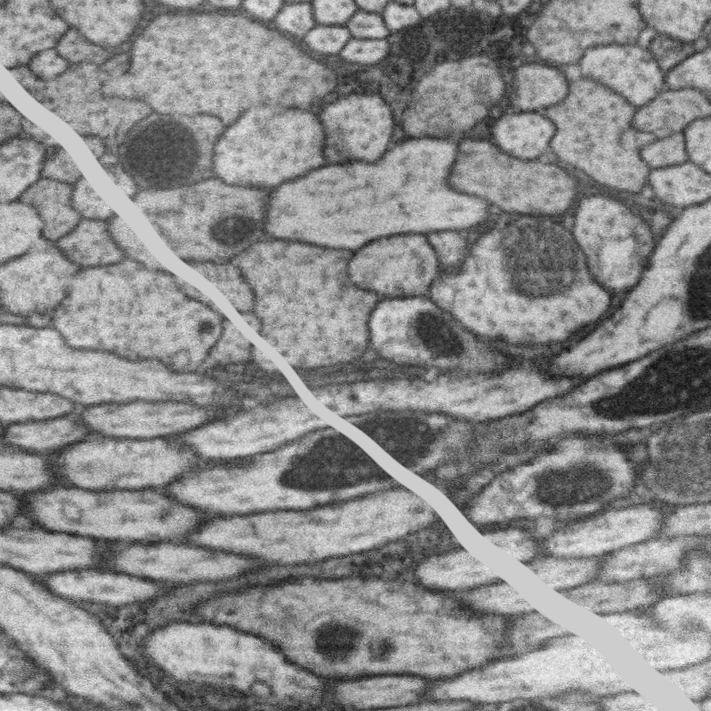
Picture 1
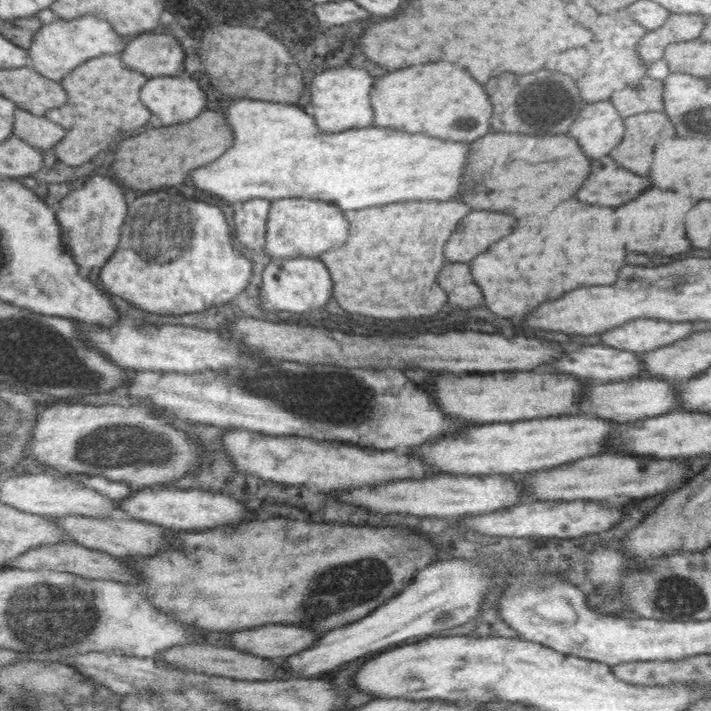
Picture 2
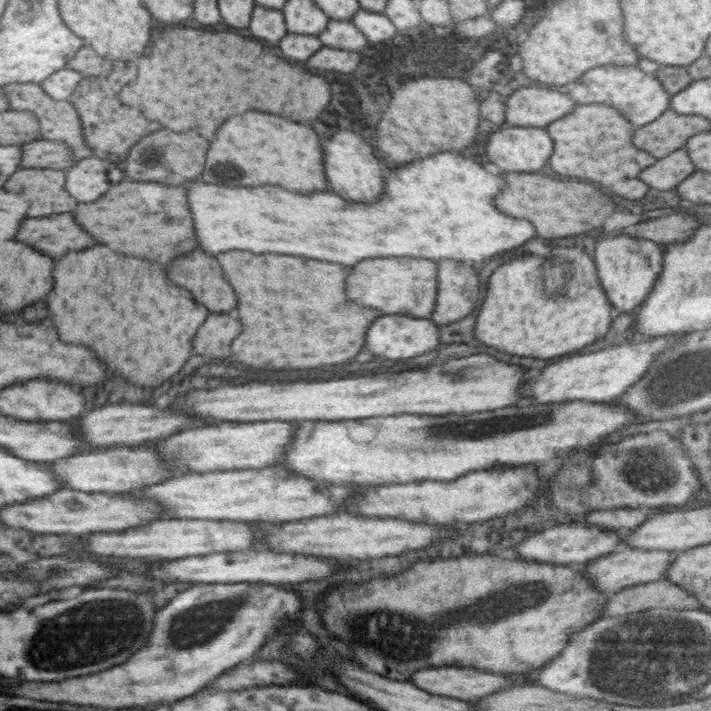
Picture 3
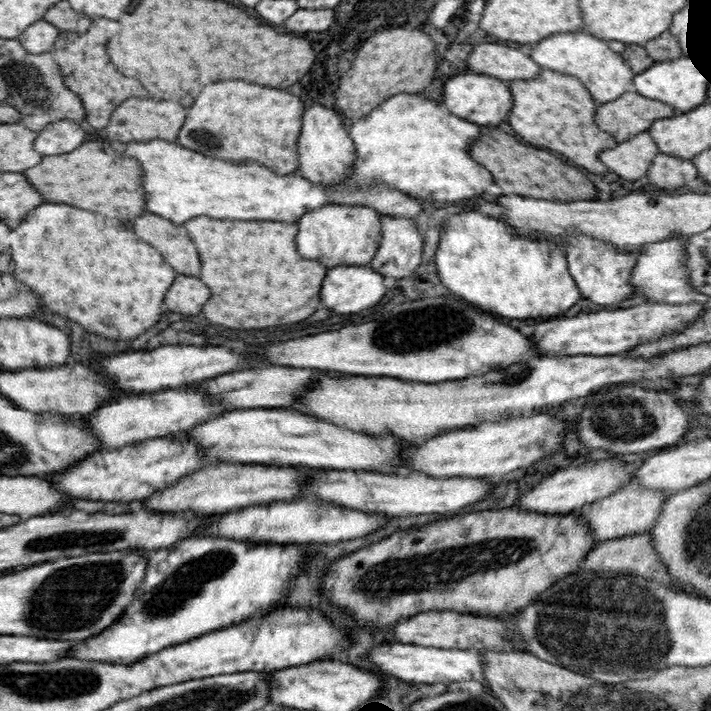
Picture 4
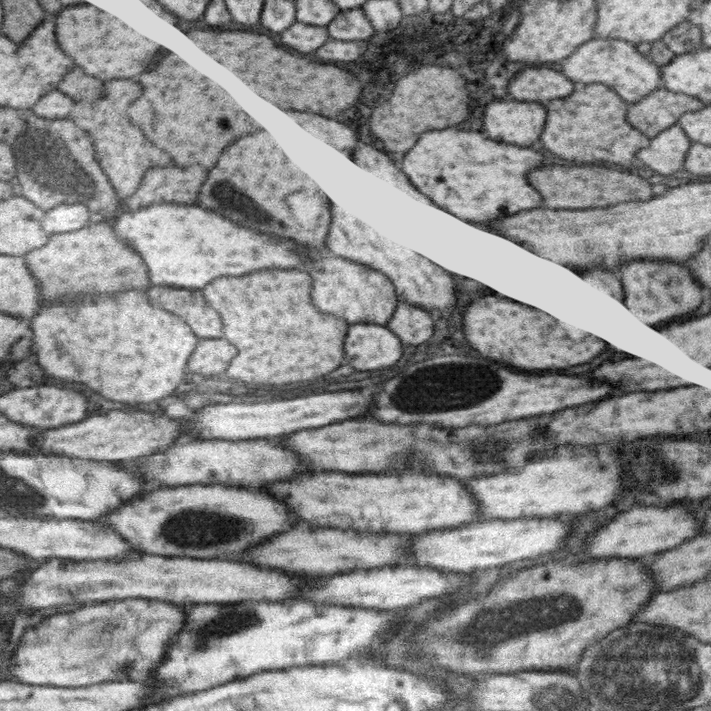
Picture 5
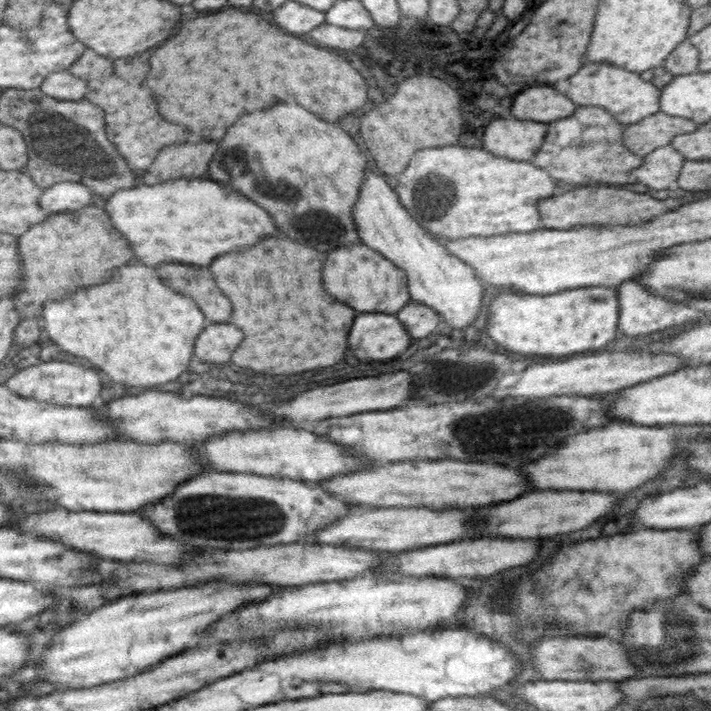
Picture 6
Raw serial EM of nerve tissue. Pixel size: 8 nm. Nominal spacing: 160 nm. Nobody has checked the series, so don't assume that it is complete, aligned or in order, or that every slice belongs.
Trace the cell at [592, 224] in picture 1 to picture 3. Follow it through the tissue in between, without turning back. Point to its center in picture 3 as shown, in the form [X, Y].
[629, 268]

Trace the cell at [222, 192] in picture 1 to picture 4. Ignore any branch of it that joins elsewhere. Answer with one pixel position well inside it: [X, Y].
[97, 178]

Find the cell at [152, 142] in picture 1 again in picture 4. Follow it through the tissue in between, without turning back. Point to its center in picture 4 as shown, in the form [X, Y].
[140, 120]

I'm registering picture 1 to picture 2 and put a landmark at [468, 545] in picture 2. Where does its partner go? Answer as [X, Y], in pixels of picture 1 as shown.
[234, 614]

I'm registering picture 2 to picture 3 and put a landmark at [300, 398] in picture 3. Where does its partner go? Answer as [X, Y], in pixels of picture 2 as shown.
[391, 349]

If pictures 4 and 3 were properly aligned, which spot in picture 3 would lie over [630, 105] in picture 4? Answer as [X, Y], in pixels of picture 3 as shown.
[664, 126]

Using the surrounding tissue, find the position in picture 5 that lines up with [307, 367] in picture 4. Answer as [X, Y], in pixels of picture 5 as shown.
[334, 425]

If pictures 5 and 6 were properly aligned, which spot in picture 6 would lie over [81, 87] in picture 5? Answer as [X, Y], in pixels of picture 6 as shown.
[87, 65]

